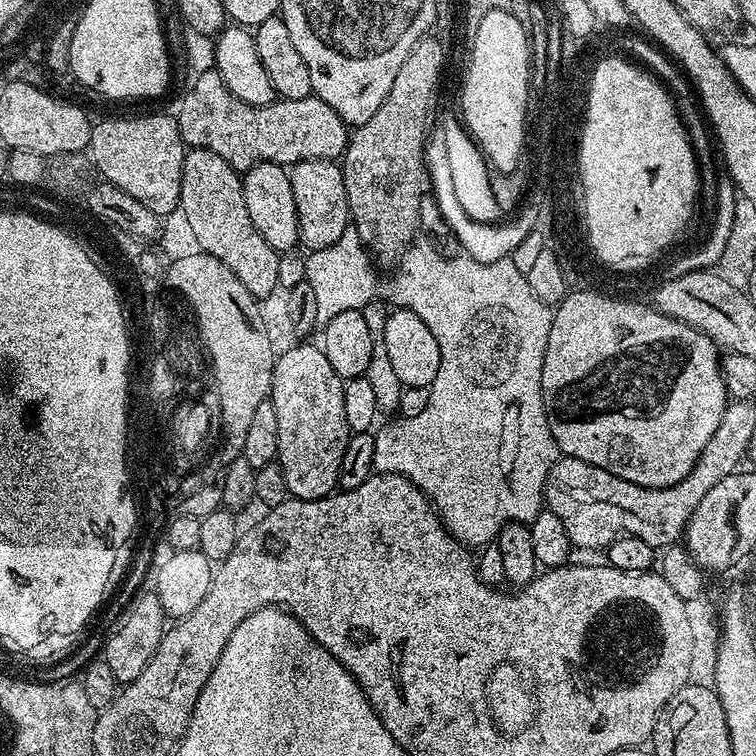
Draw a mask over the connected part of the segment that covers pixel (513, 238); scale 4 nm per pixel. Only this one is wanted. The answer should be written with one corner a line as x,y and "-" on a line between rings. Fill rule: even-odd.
440,124
433,125
428,134
428,140
424,149
424,160
428,170
431,193
436,199
446,222
448,222
450,228
452,228
458,238
465,255
469,259
482,262
483,264
498,262
499,260
511,257
520,239
519,232
516,232
515,222
508,219
491,224
474,221
464,212
461,205
458,204
455,185
453,185
453,176
451,176
451,167
449,165
445,131

